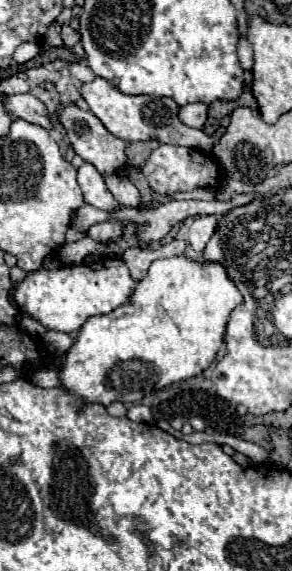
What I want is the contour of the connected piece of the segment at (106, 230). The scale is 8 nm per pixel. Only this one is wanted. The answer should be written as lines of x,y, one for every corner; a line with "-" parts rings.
107,220
107,222
99,222
93,224
87,230
87,236
93,240
117,240
123,234
123,226
115,220

